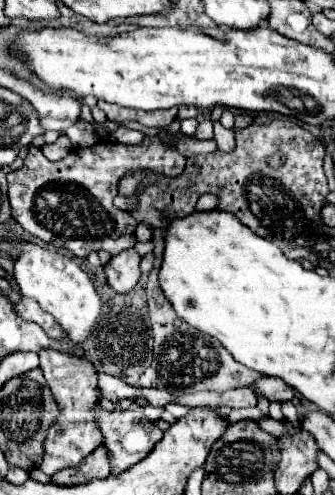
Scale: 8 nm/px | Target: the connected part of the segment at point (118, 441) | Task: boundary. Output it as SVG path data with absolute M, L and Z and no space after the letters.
M97 410L99 412L99 426L101 432L105 436L105 446L111 454L111 472L119 474L127 468L131 468L133 464L137 464L139 460L143 460L153 448L155 444L163 438L163 430L159 430L153 420L149 420L141 410L115 410L115 412L107 412L107 410Z

